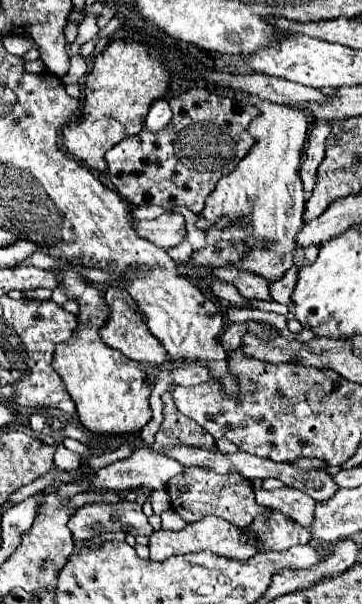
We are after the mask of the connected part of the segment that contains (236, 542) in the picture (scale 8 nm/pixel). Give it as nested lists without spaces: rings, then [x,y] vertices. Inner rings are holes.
[[[205,516],[205,520],[193,522],[179,532],[169,532],[169,530],[153,532],[153,536],[149,538],[149,550],[151,550],[151,560],[157,560],[157,562],[167,560],[169,556],[199,552],[199,550],[209,550],[209,552],[215,552],[221,556],[247,560],[261,550],[261,544],[257,544],[257,542],[259,542],[259,538],[253,530],[243,530],[243,528],[239,528],[227,520],[221,520],[217,516]],[[243,536],[247,536],[247,540],[243,540]]]

